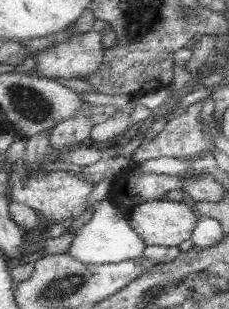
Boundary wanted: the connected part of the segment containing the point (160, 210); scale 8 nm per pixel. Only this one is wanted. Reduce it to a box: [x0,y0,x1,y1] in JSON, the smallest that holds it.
[123,198,199,247]

